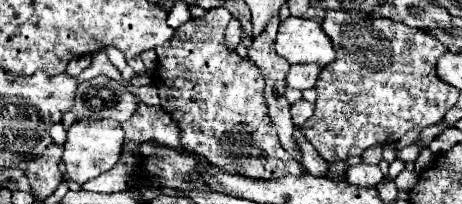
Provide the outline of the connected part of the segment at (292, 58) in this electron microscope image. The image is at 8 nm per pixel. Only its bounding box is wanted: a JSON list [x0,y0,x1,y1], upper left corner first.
[276,18,334,64]

